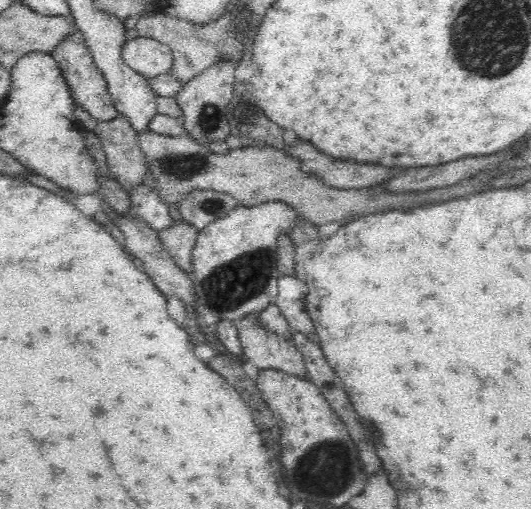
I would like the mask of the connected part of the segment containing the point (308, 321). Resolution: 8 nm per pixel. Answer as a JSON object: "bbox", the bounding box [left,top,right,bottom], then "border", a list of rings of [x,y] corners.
{"bbox":[275,275,314,336],"border":[[[280,275],[277,279],[278,295],[275,304],[278,306],[291,331],[298,331],[307,336],[314,331],[314,323],[305,310],[305,296],[308,285],[295,275]]]}

